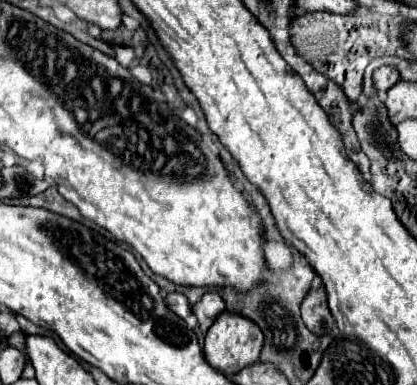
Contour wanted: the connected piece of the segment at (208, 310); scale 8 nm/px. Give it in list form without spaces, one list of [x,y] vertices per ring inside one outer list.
[[[207,292],[207,294],[203,294],[203,298],[193,306],[193,312],[195,312],[197,320],[199,320],[201,330],[205,332],[205,330],[215,322],[215,318],[217,318],[221,312],[225,312],[225,302],[223,302],[223,298],[221,298],[217,292]]]

